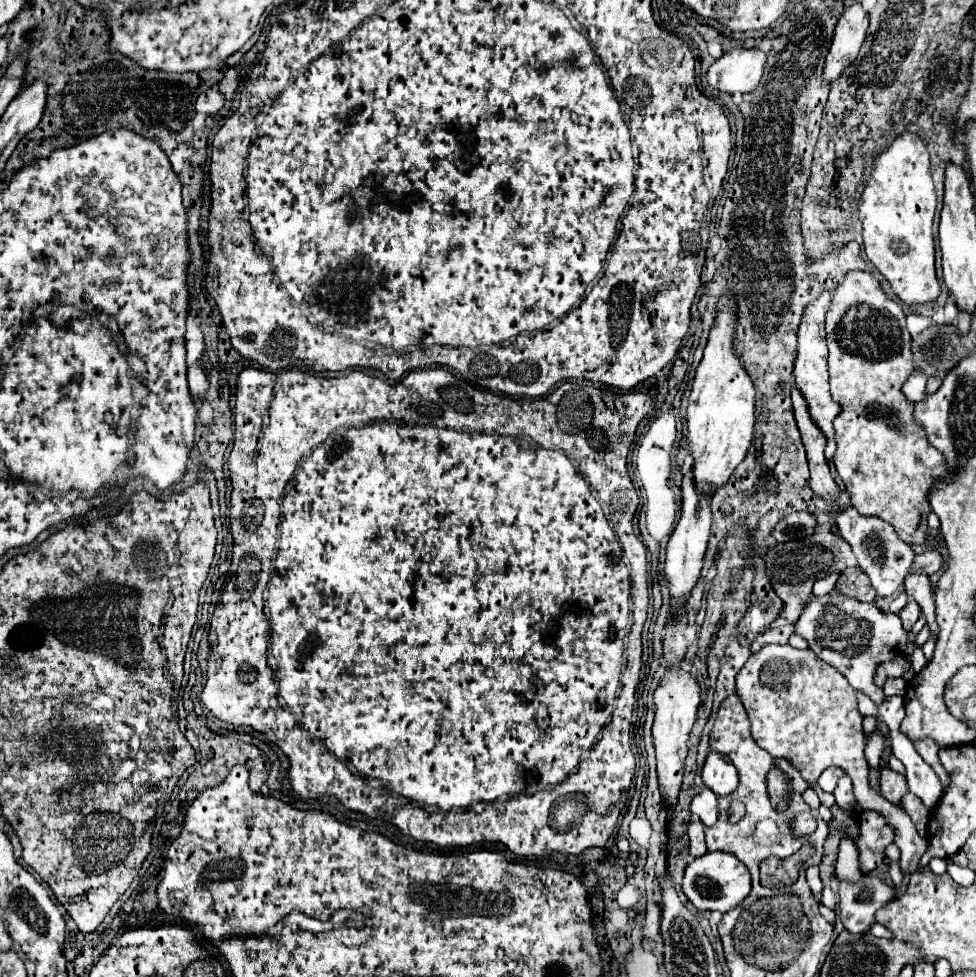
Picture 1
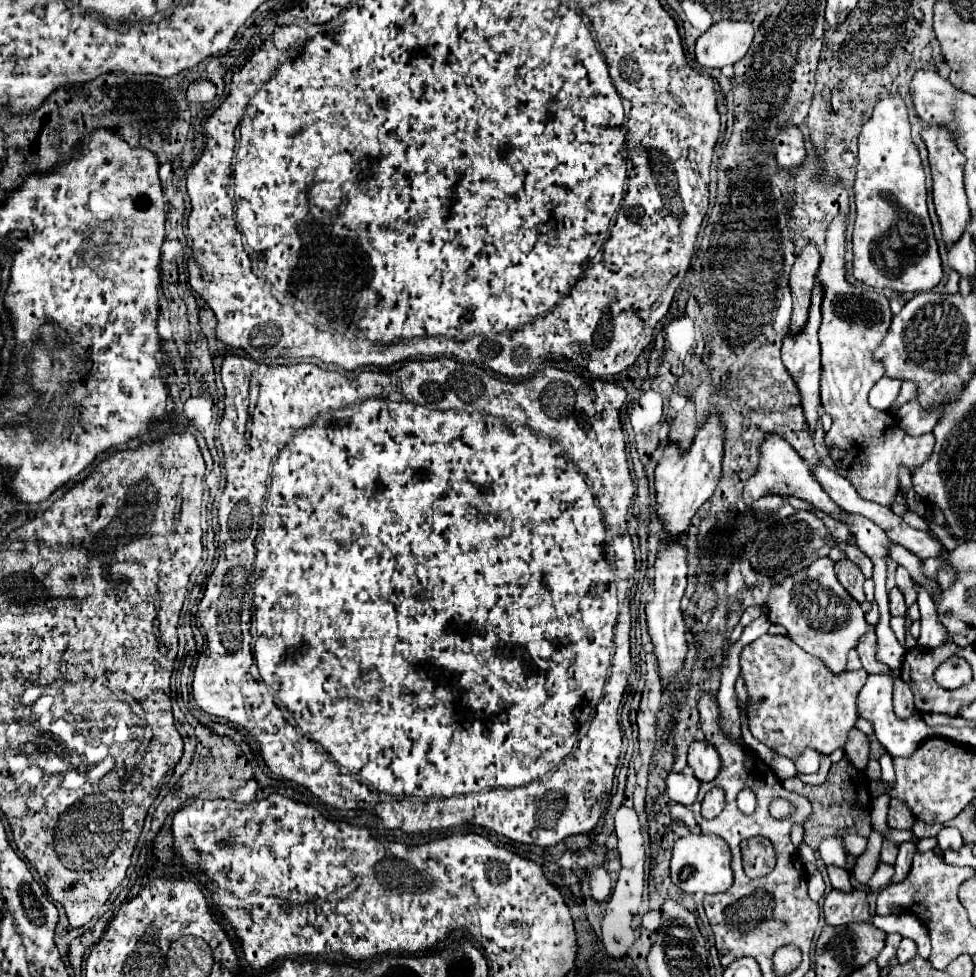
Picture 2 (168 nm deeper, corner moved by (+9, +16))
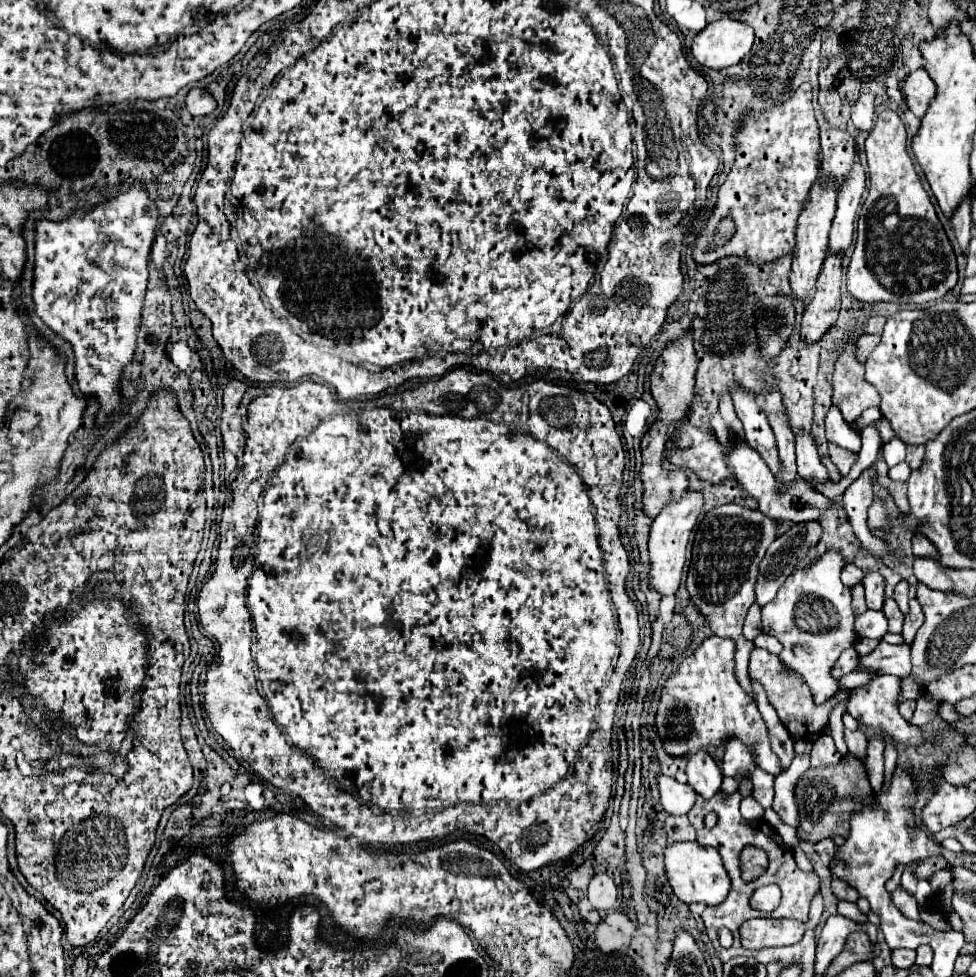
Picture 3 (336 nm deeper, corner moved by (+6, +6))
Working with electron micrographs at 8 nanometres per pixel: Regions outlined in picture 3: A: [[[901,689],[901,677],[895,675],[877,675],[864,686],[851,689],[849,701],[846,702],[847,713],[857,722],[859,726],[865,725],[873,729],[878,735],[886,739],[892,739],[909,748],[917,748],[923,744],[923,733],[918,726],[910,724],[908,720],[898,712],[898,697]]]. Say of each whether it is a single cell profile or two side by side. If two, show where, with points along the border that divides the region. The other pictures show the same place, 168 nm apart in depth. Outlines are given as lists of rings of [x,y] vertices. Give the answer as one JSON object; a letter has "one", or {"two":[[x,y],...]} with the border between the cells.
{"A":"one"}

